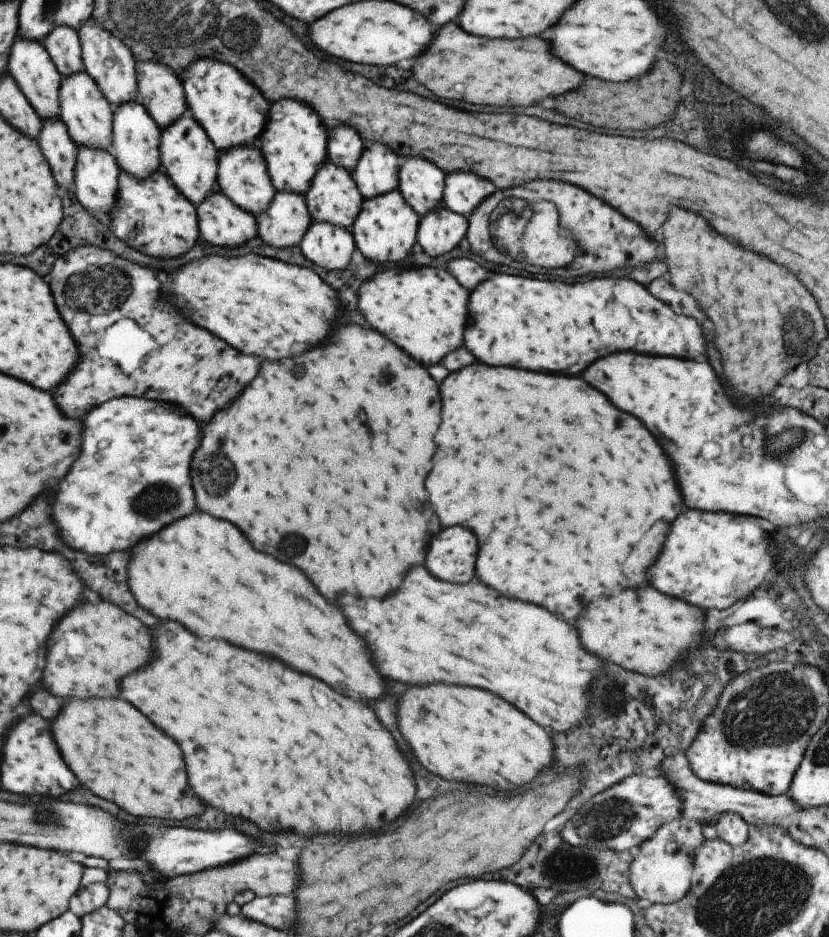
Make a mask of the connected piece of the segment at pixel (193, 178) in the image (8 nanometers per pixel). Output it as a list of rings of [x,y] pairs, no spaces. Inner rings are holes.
[[[189,113],[170,127],[162,129],[159,146],[161,170],[172,179],[175,187],[196,206],[217,192],[217,170],[220,151],[207,132]]]

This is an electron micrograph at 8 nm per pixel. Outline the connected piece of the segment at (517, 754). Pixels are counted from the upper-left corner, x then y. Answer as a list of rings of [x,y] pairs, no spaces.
[[[414,686],[398,708],[400,730],[416,752],[416,758],[432,774],[446,780],[512,790],[528,784],[538,772],[554,762],[550,734],[516,706],[478,688]]]

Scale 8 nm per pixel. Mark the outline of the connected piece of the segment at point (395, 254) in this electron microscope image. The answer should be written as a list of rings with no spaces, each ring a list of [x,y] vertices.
[[[396,189],[374,199],[364,199],[359,215],[350,231],[353,234],[357,255],[364,256],[370,262],[386,264],[400,262],[408,258],[418,243],[417,234],[420,218],[401,192]]]

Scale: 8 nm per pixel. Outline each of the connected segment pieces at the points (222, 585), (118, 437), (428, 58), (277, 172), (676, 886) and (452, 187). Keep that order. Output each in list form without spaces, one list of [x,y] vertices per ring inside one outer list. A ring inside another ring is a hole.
[[[194,512],[164,528],[160,534],[142,540],[128,564],[128,578],[132,594],[142,608],[158,618],[180,622],[200,638],[224,638],[235,646],[270,654],[294,670],[324,680],[336,692],[355,700],[379,700],[385,693],[384,678],[376,668],[372,680],[372,660],[366,642],[350,630],[342,610],[324,600],[304,572],[254,550],[246,536],[224,520]]]
[[[116,398],[92,410],[84,418],[84,440],[72,472],[60,482],[54,520],[64,542],[88,554],[108,554],[112,550],[130,550],[142,538],[160,532],[164,526],[188,516],[194,508],[191,464],[200,446],[200,424],[174,404],[148,398]]]
[[[444,24],[430,46],[414,60],[414,80],[430,88],[438,98],[454,98],[472,104],[530,106],[540,98],[558,96],[582,82],[582,74],[556,60],[540,38],[490,40],[466,34],[458,24]]]
[[[282,99],[272,104],[267,120],[259,146],[271,176],[272,186],[278,193],[305,195],[315,179],[315,174],[329,161],[328,128],[312,107],[294,99]]]
[[[682,817],[663,824],[652,838],[640,844],[642,852],[634,857],[630,865],[630,882],[639,899],[644,898],[653,905],[669,905],[682,900],[688,894],[694,870],[695,850],[706,840],[702,835],[703,825],[700,821]],[[670,842],[676,844],[674,852],[668,852]]]
[[[464,172],[447,173],[443,205],[467,219],[497,188],[476,174]]]

